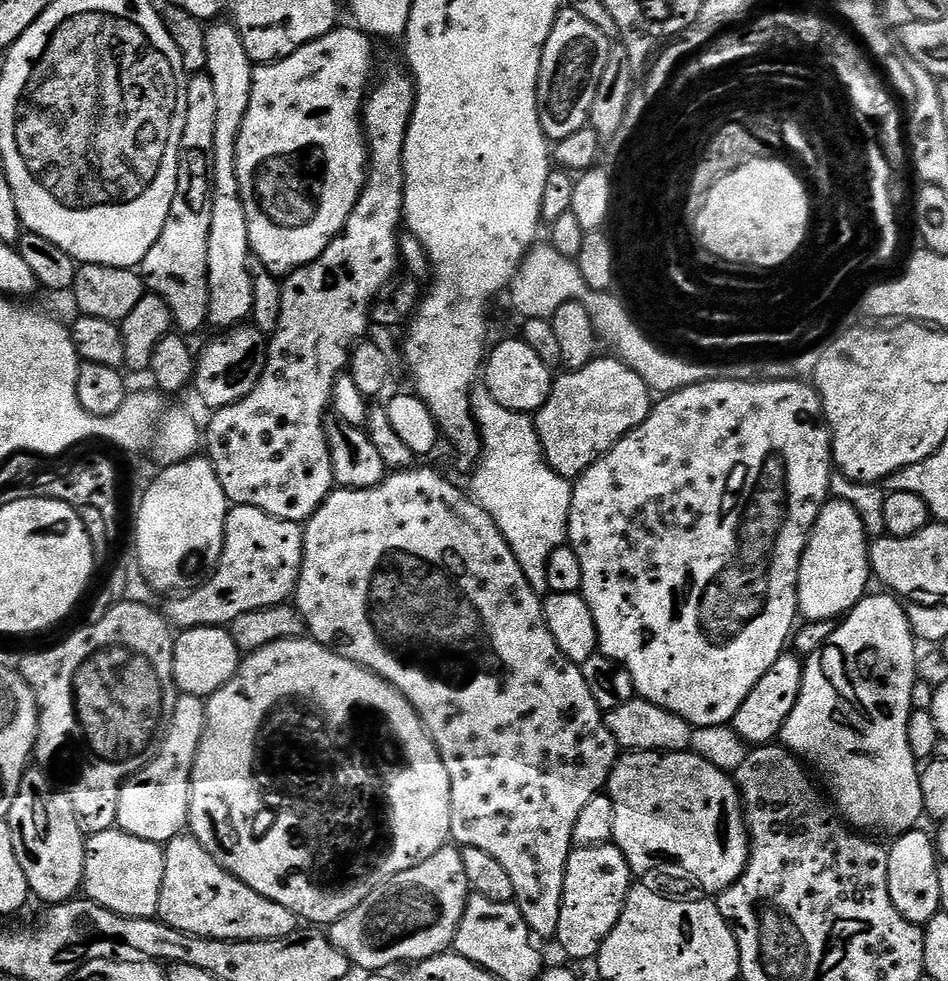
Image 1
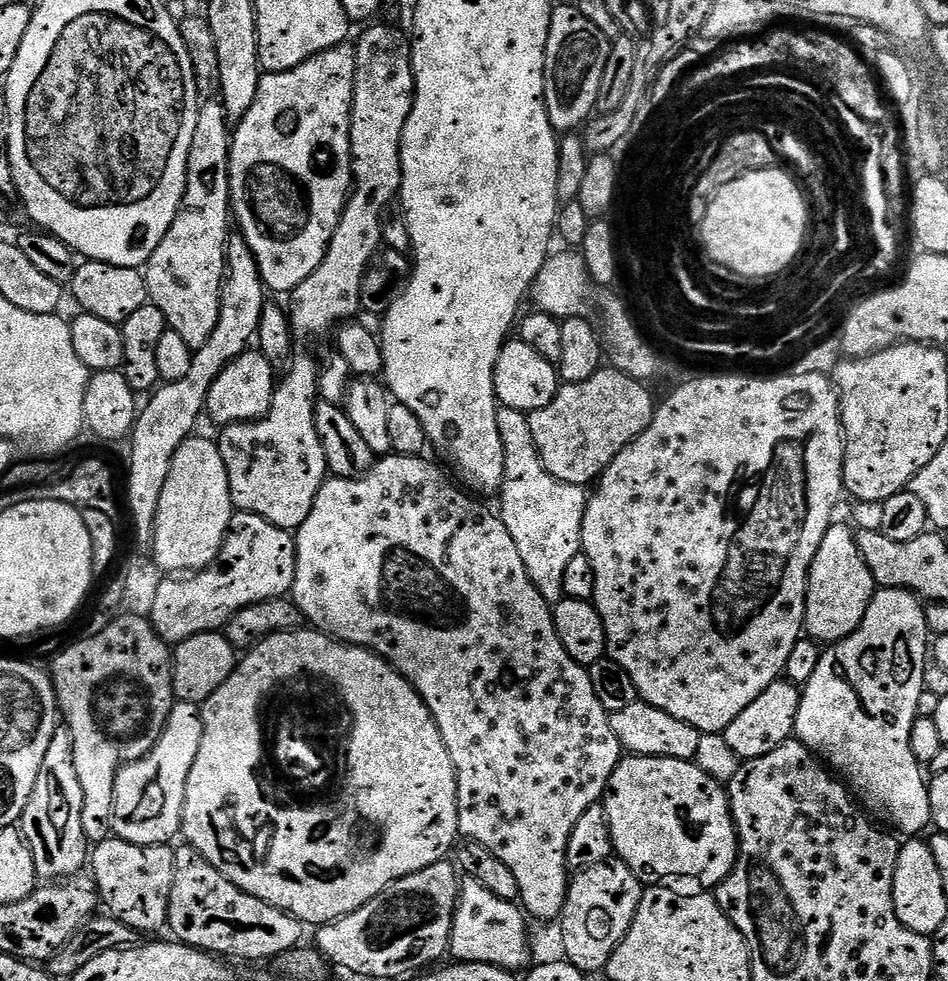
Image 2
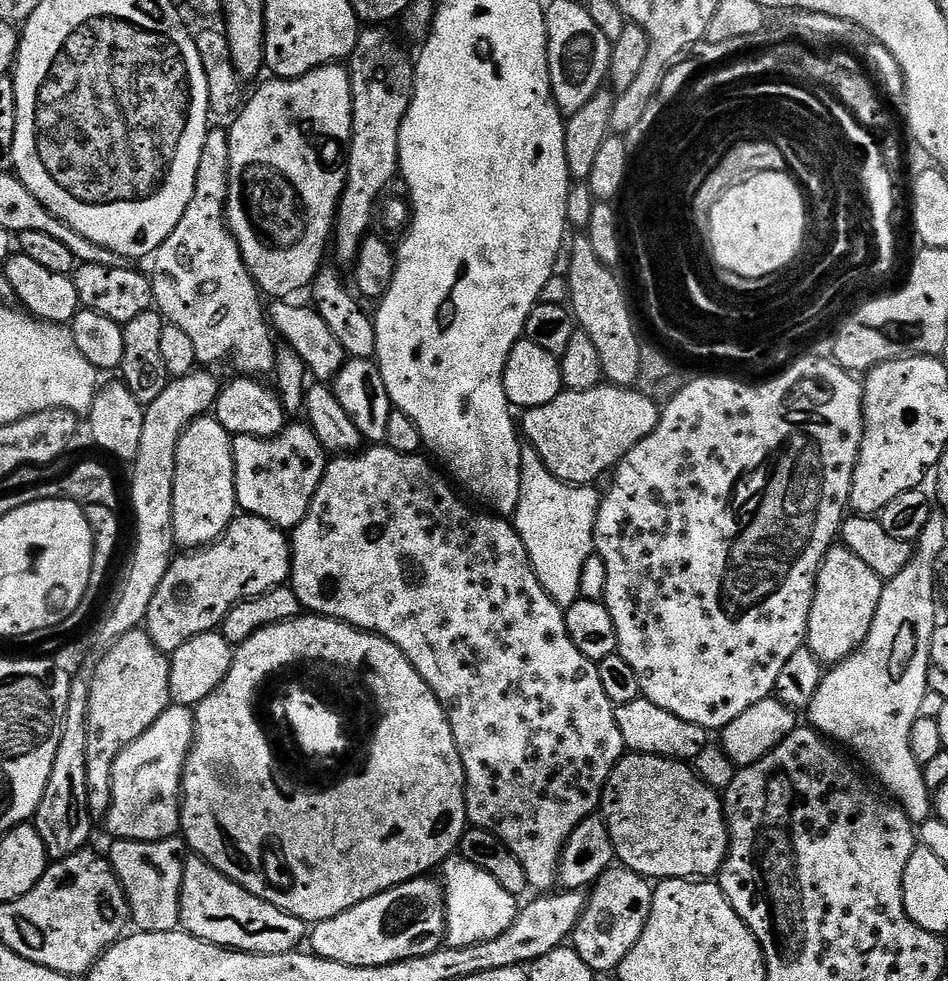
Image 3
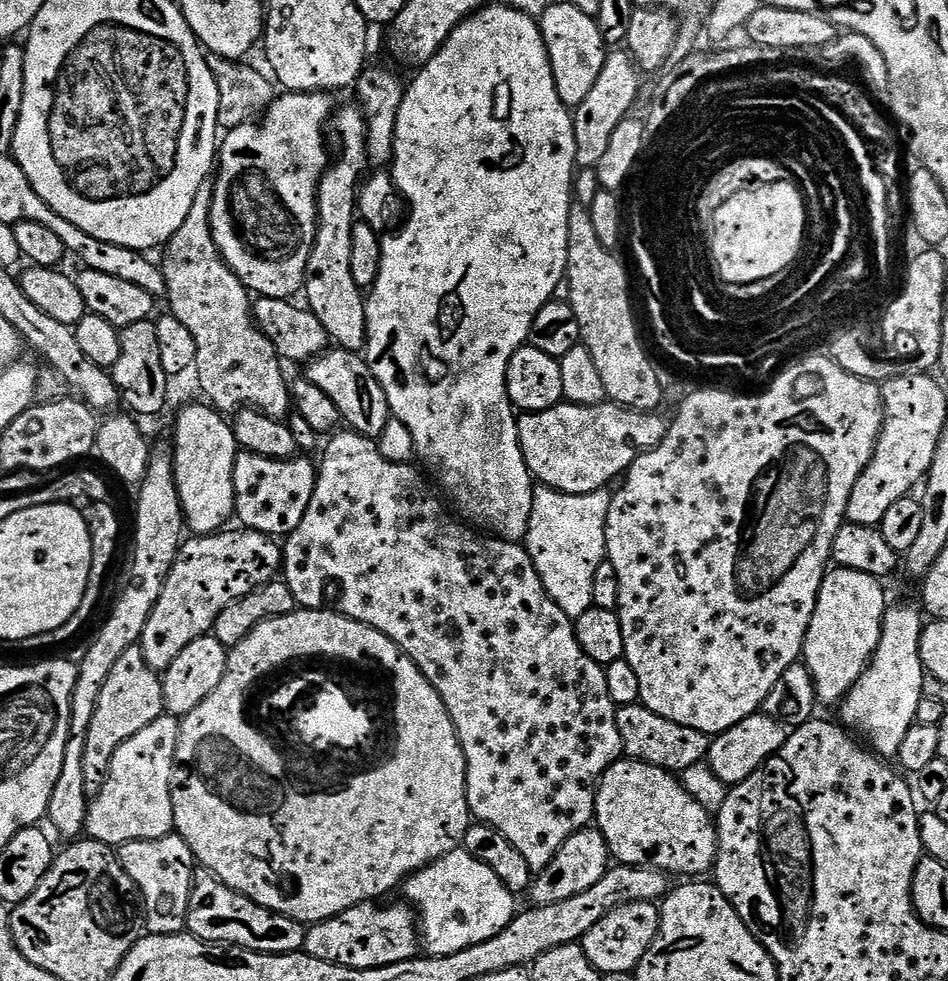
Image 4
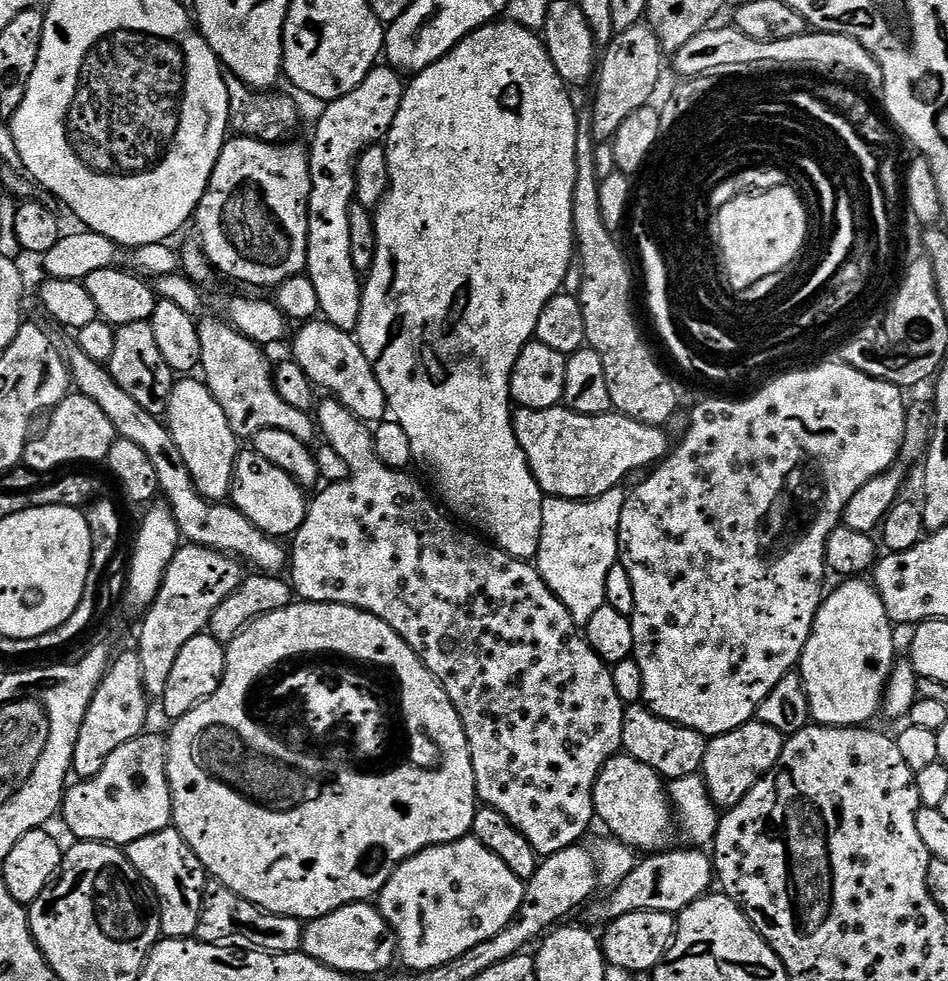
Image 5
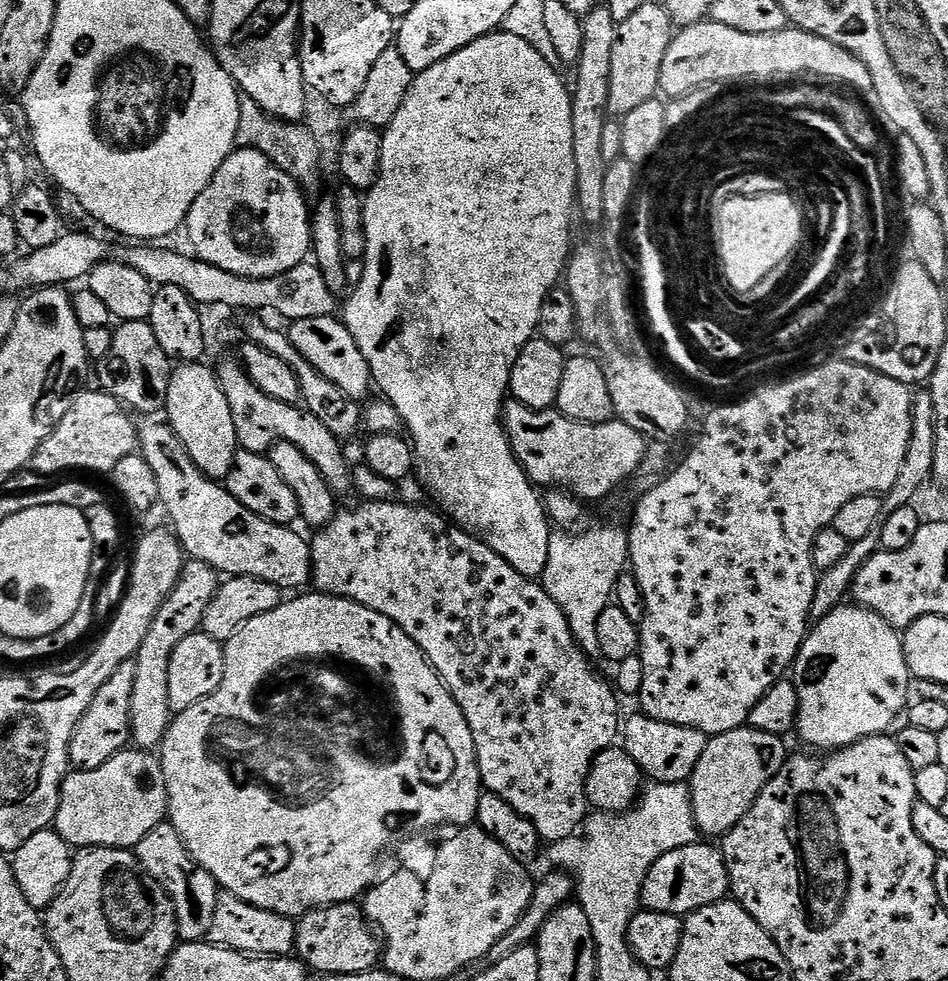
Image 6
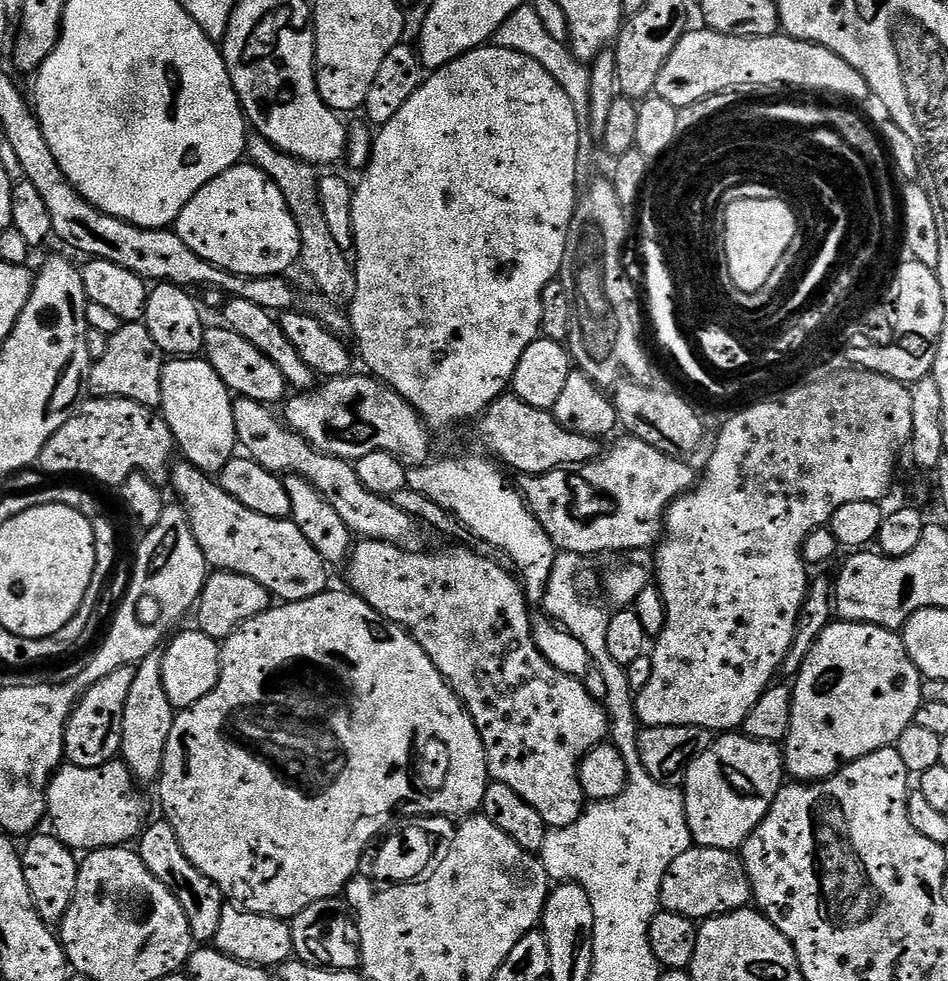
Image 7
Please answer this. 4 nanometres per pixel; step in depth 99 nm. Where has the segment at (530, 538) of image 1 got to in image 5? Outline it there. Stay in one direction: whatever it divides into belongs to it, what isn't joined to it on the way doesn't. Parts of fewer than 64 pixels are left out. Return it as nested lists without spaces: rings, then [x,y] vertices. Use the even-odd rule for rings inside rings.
[[[618,487],[593,500],[550,496],[542,506],[542,538],[534,567],[578,626],[587,626],[606,602],[607,579],[620,558],[620,519],[625,495],[625,489]]]

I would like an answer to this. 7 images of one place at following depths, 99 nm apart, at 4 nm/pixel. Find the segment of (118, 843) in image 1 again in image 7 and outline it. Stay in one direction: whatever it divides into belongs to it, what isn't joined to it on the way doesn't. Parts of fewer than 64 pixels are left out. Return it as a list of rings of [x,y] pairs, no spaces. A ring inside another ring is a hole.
[[[157,818],[151,824],[152,821],[138,837],[138,851],[146,870],[150,870],[150,874],[154,874],[158,882],[168,887],[174,894],[174,898],[178,898],[182,910],[186,910],[186,922],[190,922],[193,941],[215,941],[218,934],[218,921],[222,918],[222,910],[226,903],[224,893],[213,880],[206,878],[206,874],[202,874],[202,870],[198,870],[198,866],[194,866],[194,862],[190,862],[190,858],[186,858],[178,842],[178,834],[174,834],[167,820]]]

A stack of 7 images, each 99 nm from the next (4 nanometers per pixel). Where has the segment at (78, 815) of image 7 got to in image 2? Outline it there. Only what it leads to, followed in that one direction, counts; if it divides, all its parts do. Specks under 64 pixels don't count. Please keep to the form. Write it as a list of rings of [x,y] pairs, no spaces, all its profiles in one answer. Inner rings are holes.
[[[185,700],[173,703],[170,718],[164,727],[164,733],[158,738],[154,750],[141,760],[130,762],[120,770],[114,786],[114,826],[113,833],[119,839],[136,844],[140,848],[149,848],[155,844],[167,845],[168,840],[179,837],[184,822],[184,803],[186,802],[186,782],[190,770],[198,758],[198,746],[202,746],[204,717],[201,705],[191,704]]]

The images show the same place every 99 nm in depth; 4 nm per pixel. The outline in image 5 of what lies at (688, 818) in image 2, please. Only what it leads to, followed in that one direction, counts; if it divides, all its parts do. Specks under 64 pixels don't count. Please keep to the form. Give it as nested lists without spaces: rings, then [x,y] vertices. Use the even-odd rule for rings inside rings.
[[[617,754],[604,763],[594,786],[594,806],[599,823],[601,820],[612,831],[609,833],[622,843],[644,854],[655,854],[669,847],[668,835],[672,832],[672,824],[674,828],[674,809],[666,781],[657,772],[650,770],[650,766],[638,762],[634,757]]]

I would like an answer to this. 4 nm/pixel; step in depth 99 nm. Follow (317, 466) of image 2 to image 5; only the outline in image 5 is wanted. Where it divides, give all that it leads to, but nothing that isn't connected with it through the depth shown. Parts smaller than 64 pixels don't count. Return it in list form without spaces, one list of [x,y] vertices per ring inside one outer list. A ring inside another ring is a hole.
[[[251,450],[241,451],[232,471],[231,507],[236,508],[258,530],[273,538],[291,538],[302,526],[310,500],[305,489],[286,470],[278,470]]]

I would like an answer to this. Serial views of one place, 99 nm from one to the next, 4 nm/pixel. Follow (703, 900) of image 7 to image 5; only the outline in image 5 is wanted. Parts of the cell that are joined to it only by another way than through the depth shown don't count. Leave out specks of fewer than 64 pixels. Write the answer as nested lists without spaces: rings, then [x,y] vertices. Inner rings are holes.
[[[661,850],[655,854],[648,854],[637,863],[634,870],[630,870],[630,874],[626,874],[626,878],[622,878],[622,882],[617,888],[611,889],[607,893],[608,900],[604,900],[601,904],[593,903],[587,909],[588,916],[593,920],[593,925],[603,925],[609,920],[617,920],[622,918],[622,914],[634,914],[635,912],[671,912],[678,914],[682,910],[686,910],[686,906],[693,904],[698,898],[709,895],[711,884],[714,884],[714,860],[711,855],[708,856],[707,851],[692,850],[696,852],[672,852],[673,850]]]

